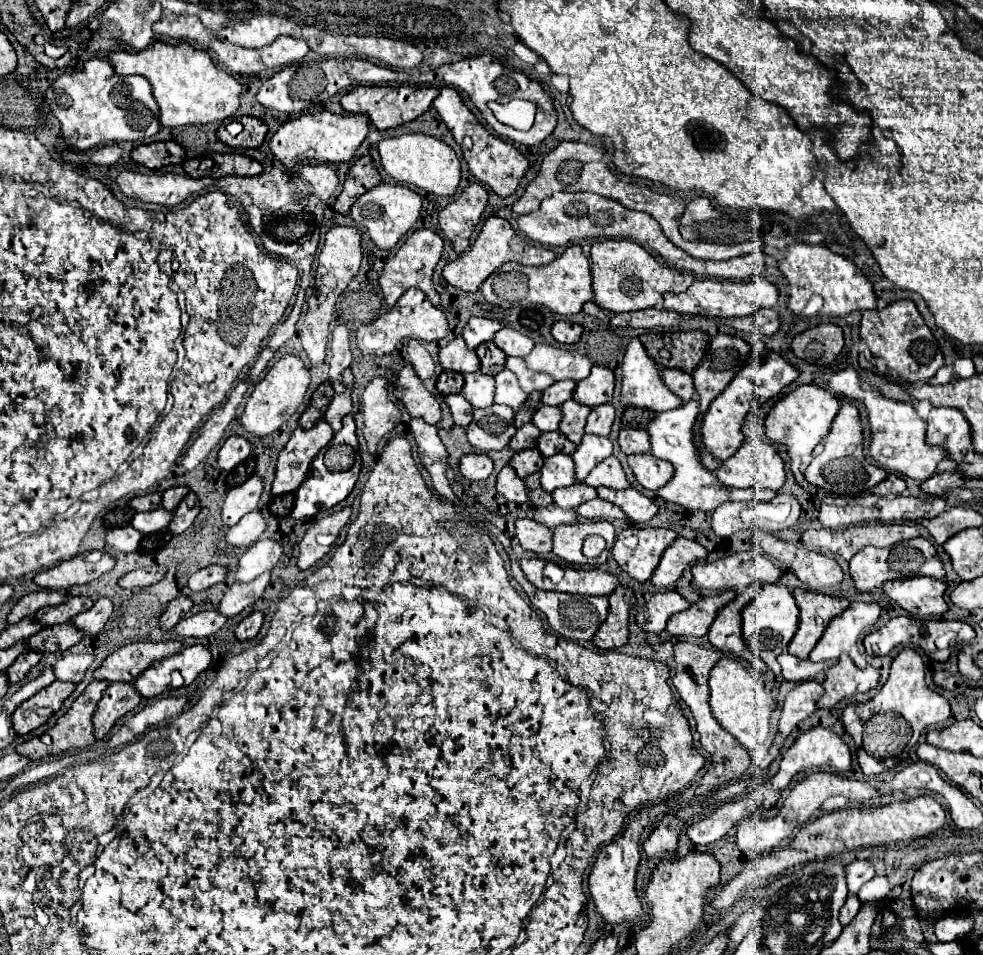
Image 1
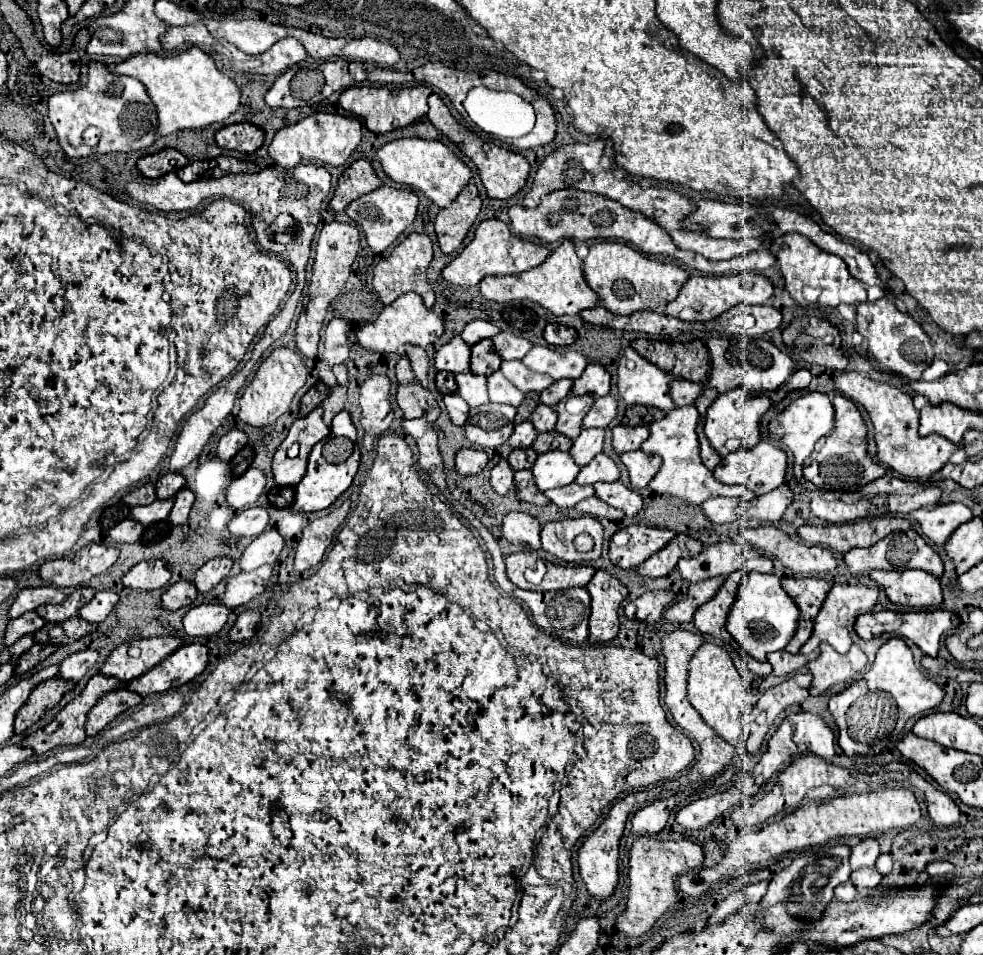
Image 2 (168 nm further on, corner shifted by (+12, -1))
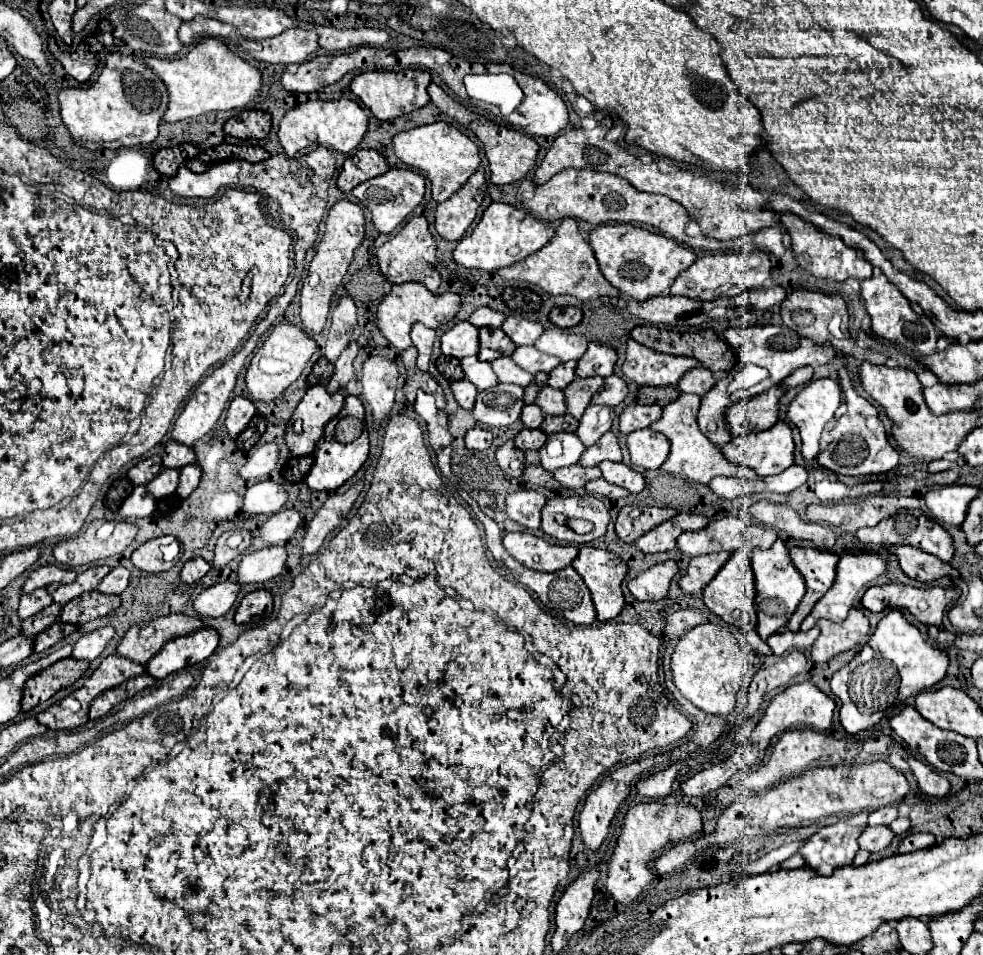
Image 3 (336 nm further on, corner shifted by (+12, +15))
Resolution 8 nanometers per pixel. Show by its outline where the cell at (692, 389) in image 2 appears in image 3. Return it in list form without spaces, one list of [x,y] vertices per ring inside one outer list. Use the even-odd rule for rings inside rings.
[[[696,366],[692,370],[688,370],[680,380],[678,380],[678,390],[680,392],[690,392],[690,394],[698,394],[704,396],[708,392],[708,388],[712,388],[714,378],[710,370],[704,370],[702,366]]]

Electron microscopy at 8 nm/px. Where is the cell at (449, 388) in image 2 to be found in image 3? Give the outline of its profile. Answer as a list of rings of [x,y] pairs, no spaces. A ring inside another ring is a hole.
[[[440,356],[438,360],[436,360],[436,368],[440,370],[440,374],[446,378],[446,380],[462,380],[464,378],[464,374],[462,374],[462,368],[460,368],[460,364],[458,364],[460,360],[456,360],[456,358],[452,358],[452,356]]]

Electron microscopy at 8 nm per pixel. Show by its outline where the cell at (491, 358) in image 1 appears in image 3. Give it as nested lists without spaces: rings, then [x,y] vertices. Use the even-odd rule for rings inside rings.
[[[480,328],[480,352],[478,352],[480,360],[492,362],[500,356],[510,356],[514,348],[516,348],[514,342],[500,328]]]

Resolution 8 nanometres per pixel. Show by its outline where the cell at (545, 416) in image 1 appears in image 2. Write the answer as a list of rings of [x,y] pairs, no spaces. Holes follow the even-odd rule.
[[[538,404],[530,422],[534,424],[534,428],[538,432],[552,432],[554,426],[556,426],[556,420],[558,420],[558,414],[552,406],[546,406],[546,404]]]

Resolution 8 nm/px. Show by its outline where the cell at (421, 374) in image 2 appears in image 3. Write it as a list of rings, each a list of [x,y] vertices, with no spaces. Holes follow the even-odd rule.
[[[414,324],[412,326],[412,342],[418,348],[418,368],[422,372],[428,370],[428,362],[430,362],[430,354],[432,354],[432,344],[436,338],[436,332],[422,326],[422,324]]]

